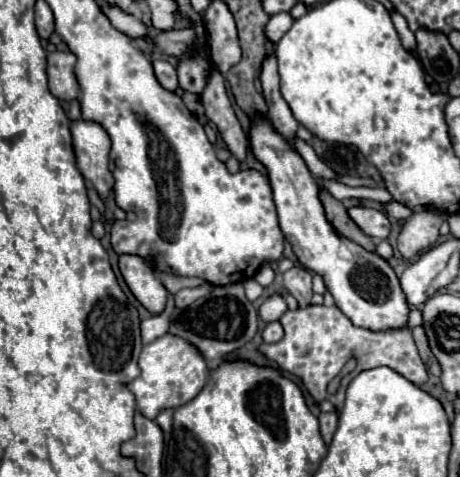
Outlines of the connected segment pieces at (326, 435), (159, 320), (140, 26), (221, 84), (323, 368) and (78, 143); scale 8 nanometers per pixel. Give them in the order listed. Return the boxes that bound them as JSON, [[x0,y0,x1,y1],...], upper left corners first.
[[319,411,339,445],[140,295,174,344],[99,1,149,39],[201,69,247,163],[259,305,427,403],[71,119,113,199]]

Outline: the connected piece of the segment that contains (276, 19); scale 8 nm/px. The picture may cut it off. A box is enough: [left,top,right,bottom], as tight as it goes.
[265,13,293,45]

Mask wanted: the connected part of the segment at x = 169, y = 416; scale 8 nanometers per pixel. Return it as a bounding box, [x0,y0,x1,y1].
[155,409,175,433]

